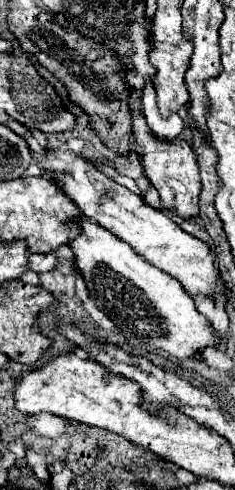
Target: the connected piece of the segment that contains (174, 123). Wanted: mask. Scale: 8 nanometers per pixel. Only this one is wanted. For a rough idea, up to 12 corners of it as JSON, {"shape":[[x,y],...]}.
{"shape":[[152,81],[144,87],[144,115],[160,139],[176,139],[180,115],[162,117]]}

